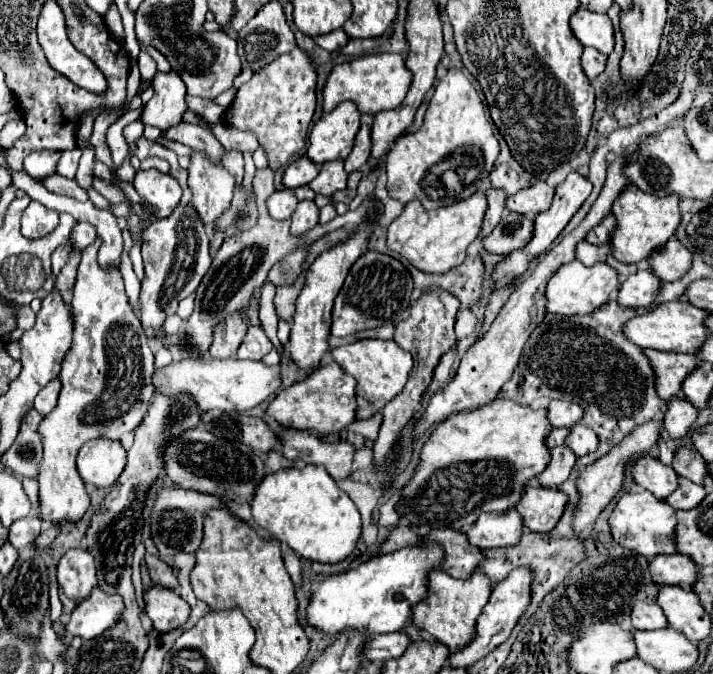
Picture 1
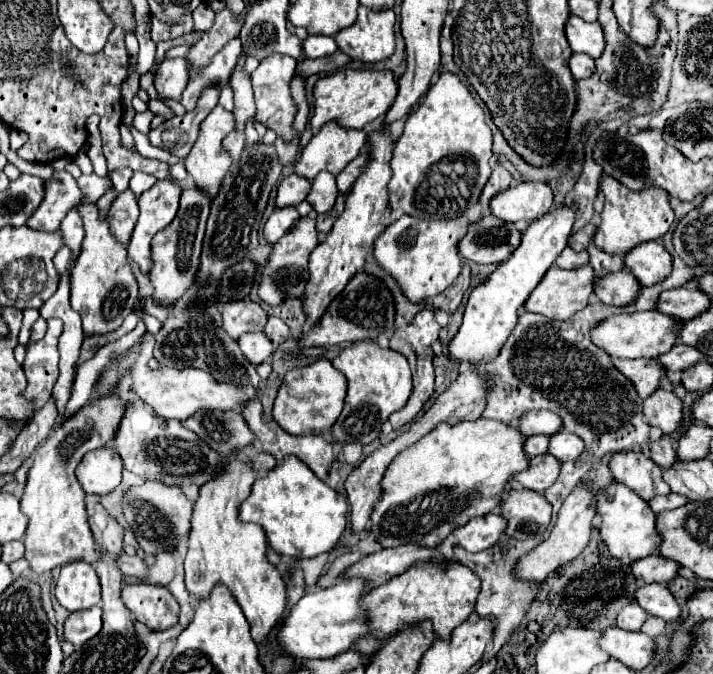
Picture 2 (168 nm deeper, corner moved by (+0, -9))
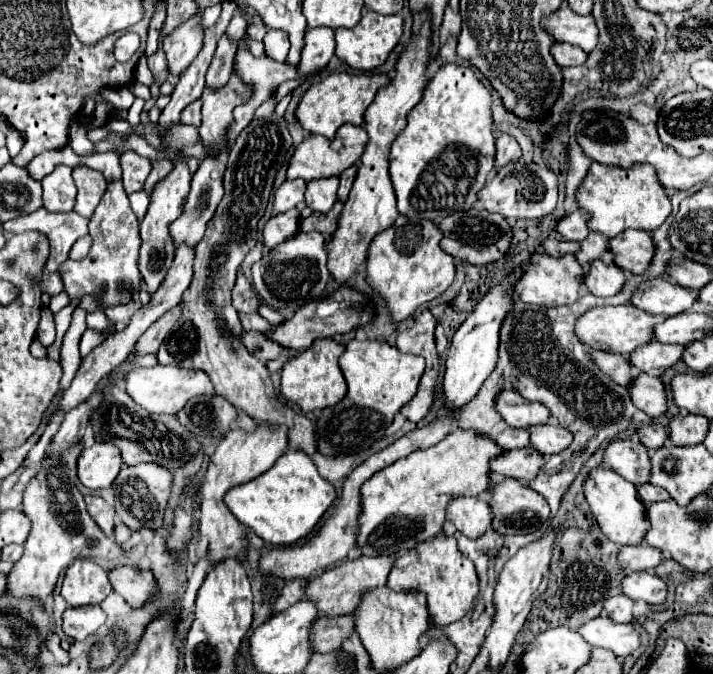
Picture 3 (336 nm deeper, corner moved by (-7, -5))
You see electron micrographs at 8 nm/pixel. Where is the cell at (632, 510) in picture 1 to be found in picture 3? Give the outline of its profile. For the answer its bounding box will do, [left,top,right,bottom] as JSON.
[585,467,647,545]

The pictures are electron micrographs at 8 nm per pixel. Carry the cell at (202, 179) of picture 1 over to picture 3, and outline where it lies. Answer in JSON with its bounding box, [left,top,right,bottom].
[201,73,249,159]

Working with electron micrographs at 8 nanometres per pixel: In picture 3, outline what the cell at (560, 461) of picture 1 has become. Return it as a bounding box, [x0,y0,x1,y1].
[491,447,545,483]

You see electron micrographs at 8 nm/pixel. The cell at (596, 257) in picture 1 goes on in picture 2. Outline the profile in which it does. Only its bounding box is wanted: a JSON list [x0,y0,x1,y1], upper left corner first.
[554,247,588,269]

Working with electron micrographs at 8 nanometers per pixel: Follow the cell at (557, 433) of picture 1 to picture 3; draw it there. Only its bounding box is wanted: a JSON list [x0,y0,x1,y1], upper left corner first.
[495,429,531,449]

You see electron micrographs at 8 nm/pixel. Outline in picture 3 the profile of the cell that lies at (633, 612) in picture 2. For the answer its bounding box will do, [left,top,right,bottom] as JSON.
[605,595,635,623]

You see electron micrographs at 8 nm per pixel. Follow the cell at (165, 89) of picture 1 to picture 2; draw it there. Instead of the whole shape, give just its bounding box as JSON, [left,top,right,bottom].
[154,57,188,101]

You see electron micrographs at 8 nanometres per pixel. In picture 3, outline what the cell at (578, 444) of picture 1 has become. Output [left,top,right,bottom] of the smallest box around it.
[529,425,571,455]

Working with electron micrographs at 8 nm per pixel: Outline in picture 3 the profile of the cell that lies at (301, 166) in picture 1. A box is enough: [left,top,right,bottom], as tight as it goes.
[273,179,307,213]

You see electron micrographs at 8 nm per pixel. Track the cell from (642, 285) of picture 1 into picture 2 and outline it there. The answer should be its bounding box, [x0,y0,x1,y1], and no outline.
[594,271,640,305]

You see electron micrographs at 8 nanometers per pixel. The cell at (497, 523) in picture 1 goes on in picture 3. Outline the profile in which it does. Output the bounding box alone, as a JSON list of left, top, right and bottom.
[447,495,491,539]

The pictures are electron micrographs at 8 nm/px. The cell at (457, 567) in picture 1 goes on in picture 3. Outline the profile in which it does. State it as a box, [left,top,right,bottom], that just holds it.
[307,555,395,615]

